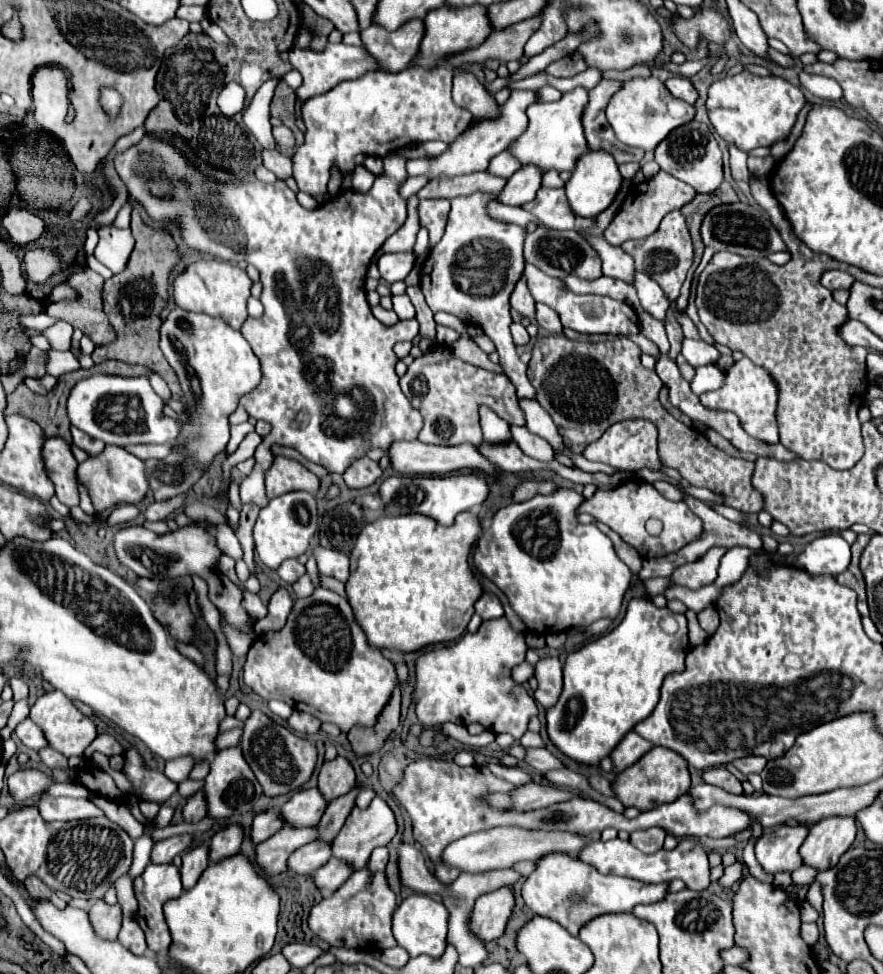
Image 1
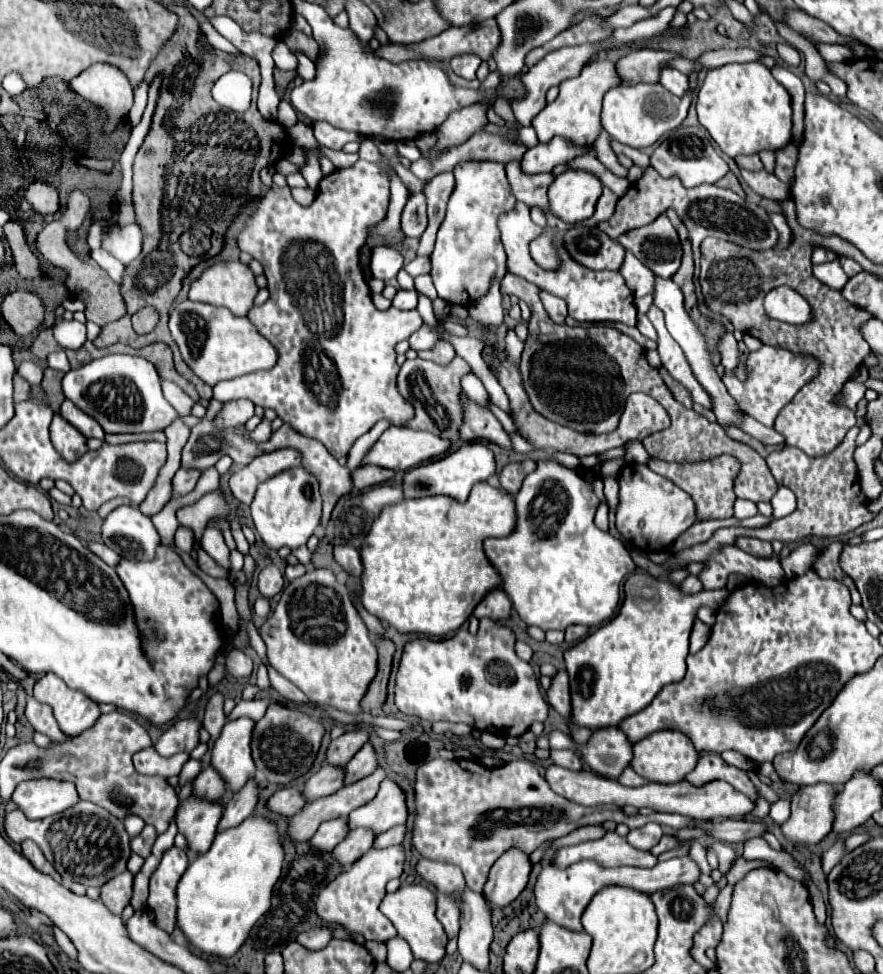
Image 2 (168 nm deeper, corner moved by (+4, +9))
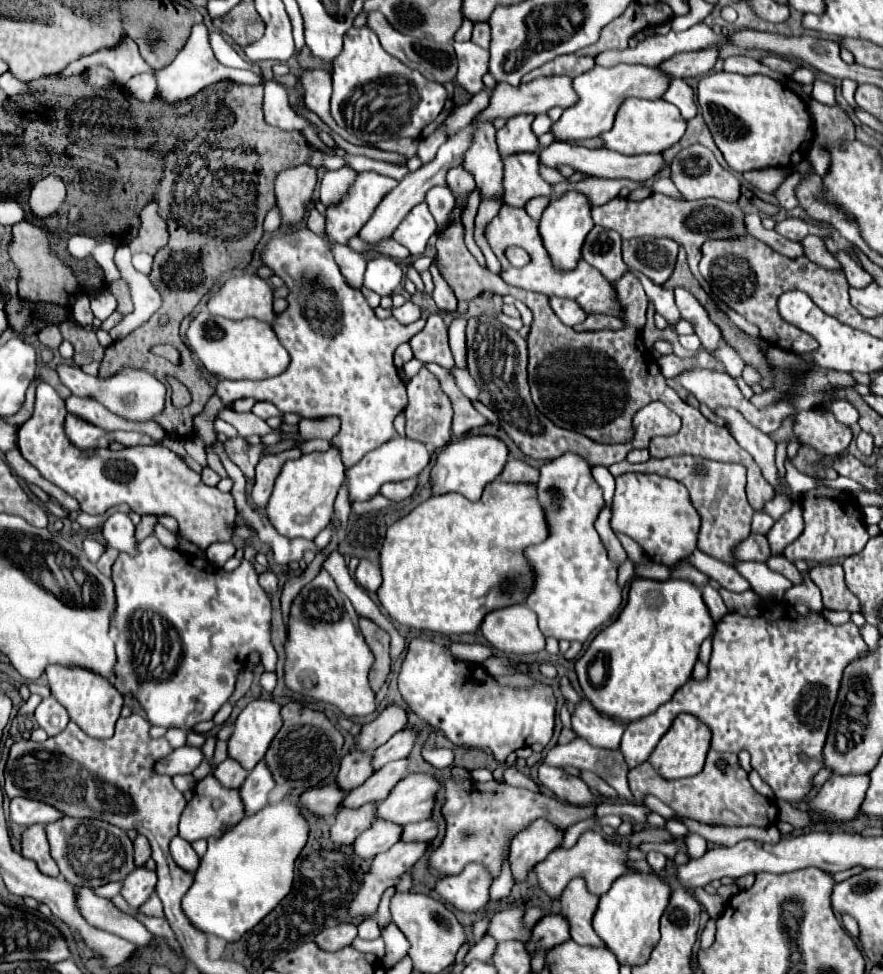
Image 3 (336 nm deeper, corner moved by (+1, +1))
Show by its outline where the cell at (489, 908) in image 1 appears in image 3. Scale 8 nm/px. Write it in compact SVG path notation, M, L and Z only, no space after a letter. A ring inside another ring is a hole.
M545 819L533 821L529 829L523 829L523 833L517 833L511 843L511 871L515 875L515 881L523 881L527 871L537 863L543 861L553 849L557 849L563 843L563 829L557 829L557 825L549 825Z

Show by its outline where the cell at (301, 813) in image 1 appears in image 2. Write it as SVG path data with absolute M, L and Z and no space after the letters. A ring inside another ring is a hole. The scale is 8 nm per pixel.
M324 765L316 775L312 775L304 787L302 787L302 795L306 797L306 801L316 801L318 797L328 797L332 793L336 793L342 787L342 779L344 779L344 769L332 767L332 765Z

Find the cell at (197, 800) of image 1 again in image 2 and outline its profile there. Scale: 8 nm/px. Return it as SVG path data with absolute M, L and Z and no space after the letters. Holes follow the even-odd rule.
M212 767L202 769L202 773L200 773L200 775L194 779L194 783L192 783L192 795L198 797L198 799L214 801L214 799L218 799L222 793L224 793L224 783L222 783L220 775L218 775Z

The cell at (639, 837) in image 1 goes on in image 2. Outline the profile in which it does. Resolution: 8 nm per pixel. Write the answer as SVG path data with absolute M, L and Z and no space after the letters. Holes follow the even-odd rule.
M646 823L644 827L632 829L626 839L636 849L652 849L662 837L662 827L658 823Z

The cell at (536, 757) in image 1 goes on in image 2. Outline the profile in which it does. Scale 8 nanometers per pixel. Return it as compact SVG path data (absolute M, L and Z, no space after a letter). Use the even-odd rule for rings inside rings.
M564 749L564 751L550 751L550 759L554 765L560 765L560 767L566 767L566 769L572 769L572 771L578 771L582 769L582 763L580 763L580 757L572 751L572 749Z

